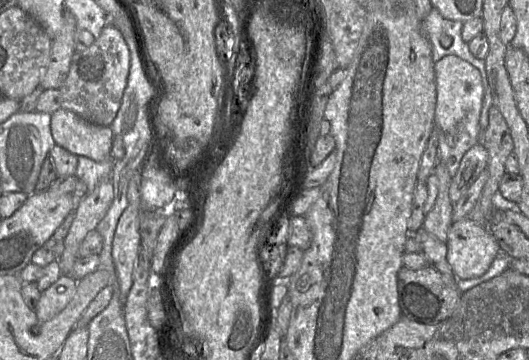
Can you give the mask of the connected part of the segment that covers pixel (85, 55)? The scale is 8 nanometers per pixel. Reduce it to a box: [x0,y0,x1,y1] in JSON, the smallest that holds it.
[60,23,130,126]

